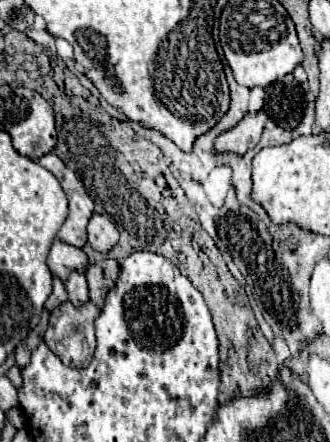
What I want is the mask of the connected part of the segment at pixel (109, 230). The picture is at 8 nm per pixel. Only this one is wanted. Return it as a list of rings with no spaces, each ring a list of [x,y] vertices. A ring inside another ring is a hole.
[[[94,214],[88,224],[88,244],[106,254],[118,242],[118,228],[102,214]]]

